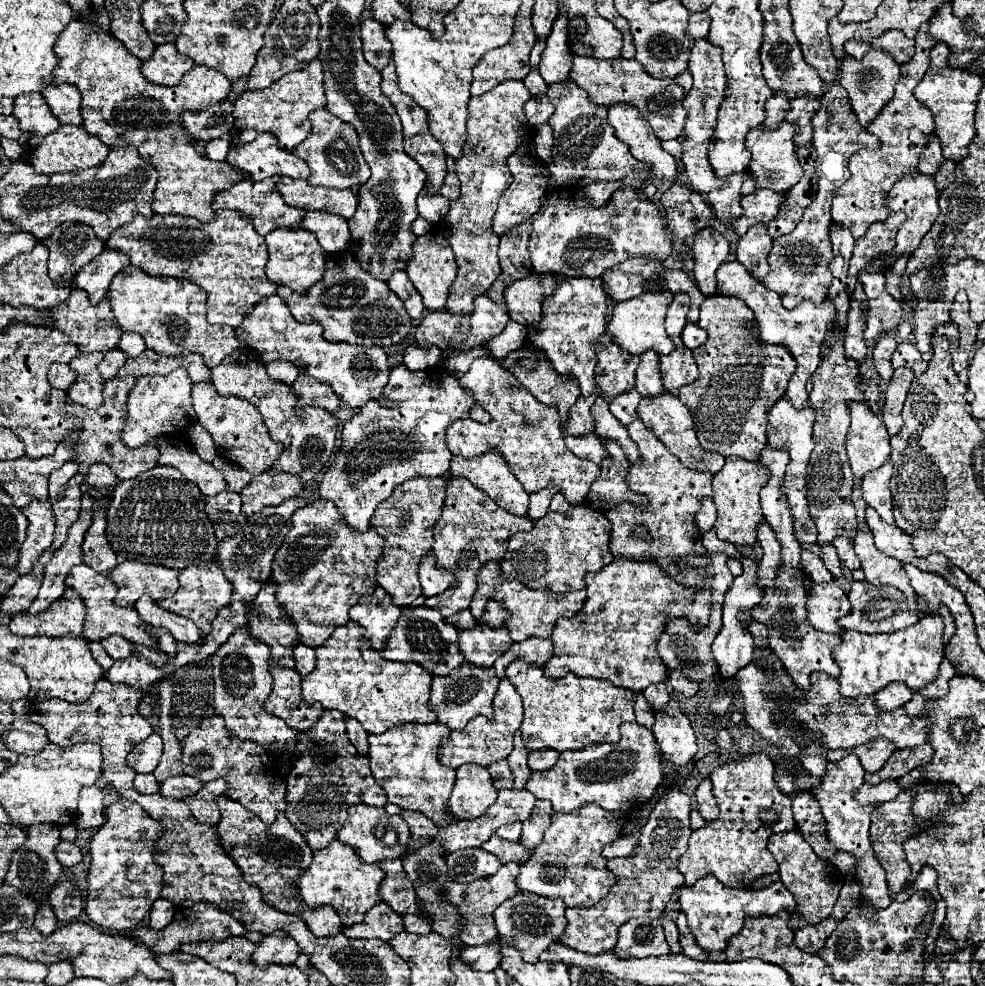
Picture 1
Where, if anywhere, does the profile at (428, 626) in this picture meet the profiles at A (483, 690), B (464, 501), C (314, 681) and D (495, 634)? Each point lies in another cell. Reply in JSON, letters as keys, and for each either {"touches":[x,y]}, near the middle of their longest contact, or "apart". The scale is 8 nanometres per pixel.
{"A":{"touches":[450,671]},"B":{"touches":[435,609]},"C":{"touches":[407,661]},"D":{"touches":[463,654]}}

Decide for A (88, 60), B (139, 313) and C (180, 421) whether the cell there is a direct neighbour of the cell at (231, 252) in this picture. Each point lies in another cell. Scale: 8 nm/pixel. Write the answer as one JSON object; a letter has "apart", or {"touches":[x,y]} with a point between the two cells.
{"A":{"touches":[187,216]},"B":{"touches":[193,283]},"C":"apart"}

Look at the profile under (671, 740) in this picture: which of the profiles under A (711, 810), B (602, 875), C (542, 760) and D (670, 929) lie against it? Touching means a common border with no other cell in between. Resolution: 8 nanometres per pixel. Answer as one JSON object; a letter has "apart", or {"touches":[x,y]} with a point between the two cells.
{"A":"apart","B":"apart","C":"apart","D":"apart"}

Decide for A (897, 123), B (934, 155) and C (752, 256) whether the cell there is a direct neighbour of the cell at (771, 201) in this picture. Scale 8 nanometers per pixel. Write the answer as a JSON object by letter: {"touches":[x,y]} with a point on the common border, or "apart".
{"A":"apart","B":"apart","C":{"touches":[753,225]}}

